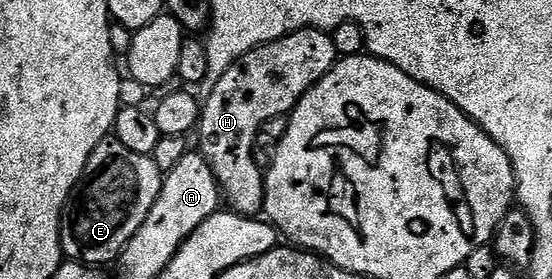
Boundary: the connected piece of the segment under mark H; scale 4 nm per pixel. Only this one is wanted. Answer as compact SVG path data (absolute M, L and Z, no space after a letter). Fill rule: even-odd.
M298 29L294 33L284 34L272 43L245 53L236 64L228 67L228 71L224 71L212 95L204 98L196 126L199 145L197 148L212 167L214 178L217 179L224 194L225 204L233 212L241 213L244 217L254 217L263 212L266 203L264 169L263 166L258 166L258 161L254 158L254 136L257 135L258 128L273 117L285 118L300 98L333 67L339 57L338 48L334 45L333 36L329 32L320 29Z

